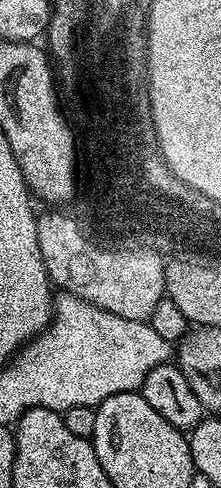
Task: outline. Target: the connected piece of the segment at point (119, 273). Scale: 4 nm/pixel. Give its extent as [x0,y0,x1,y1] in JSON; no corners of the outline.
[36,213,160,321]

